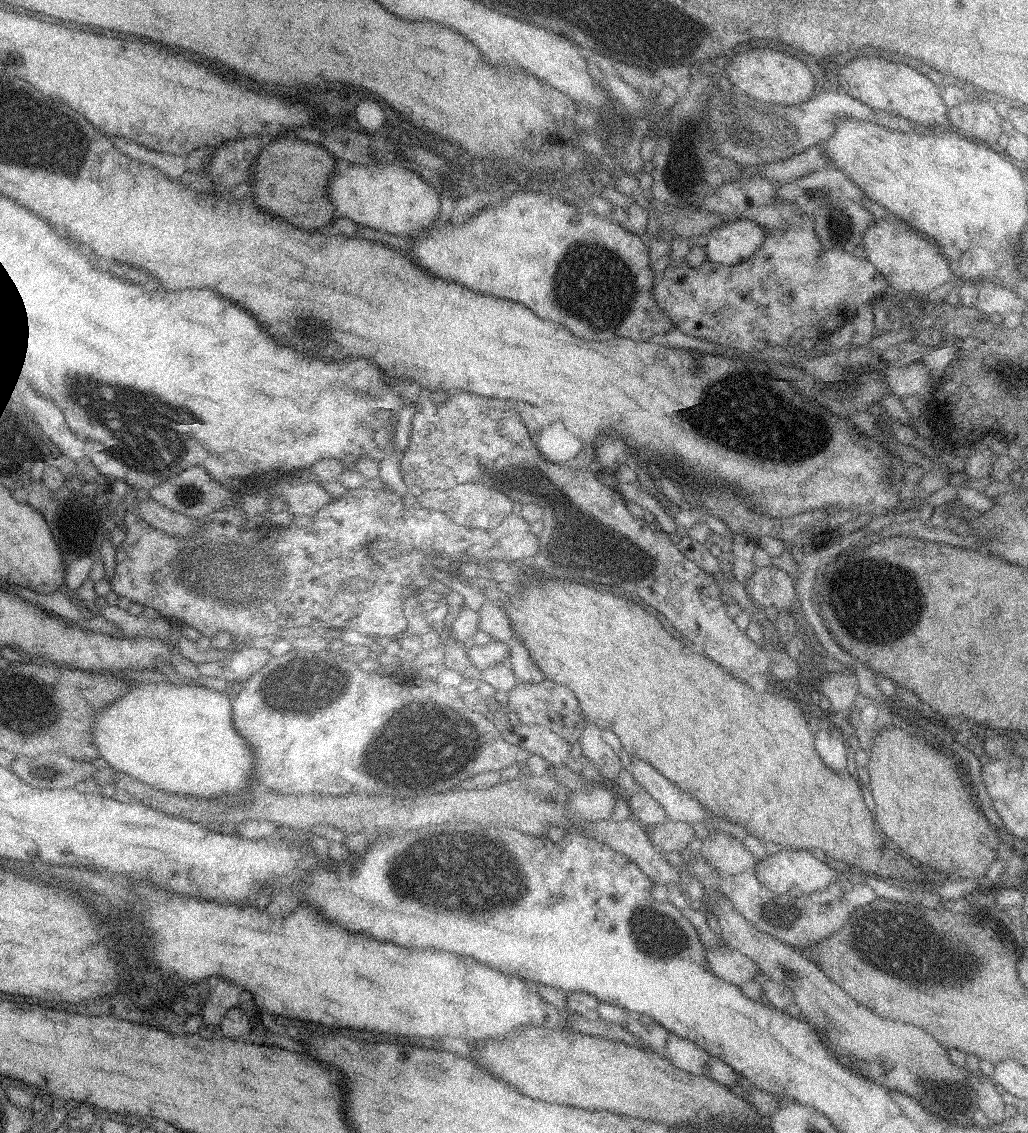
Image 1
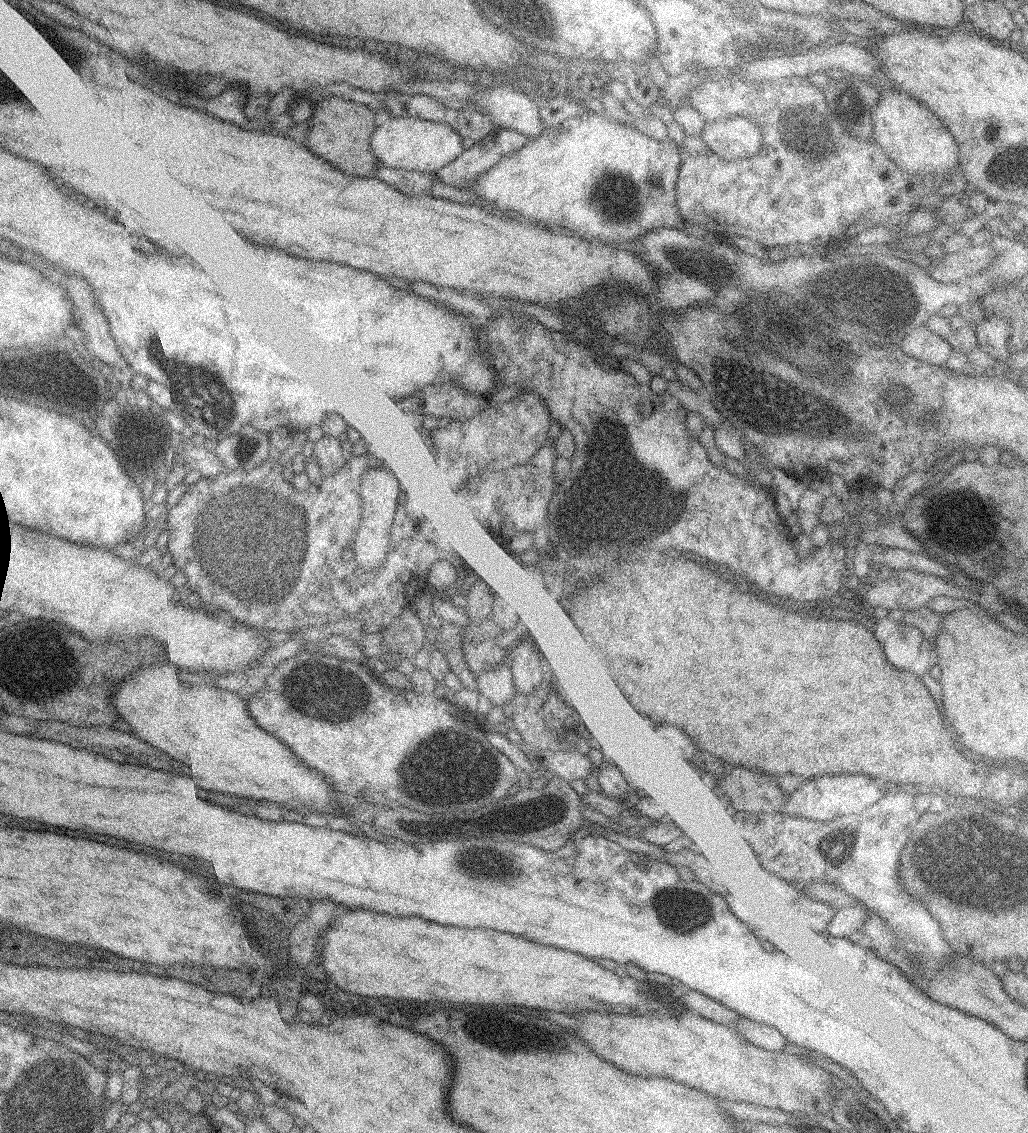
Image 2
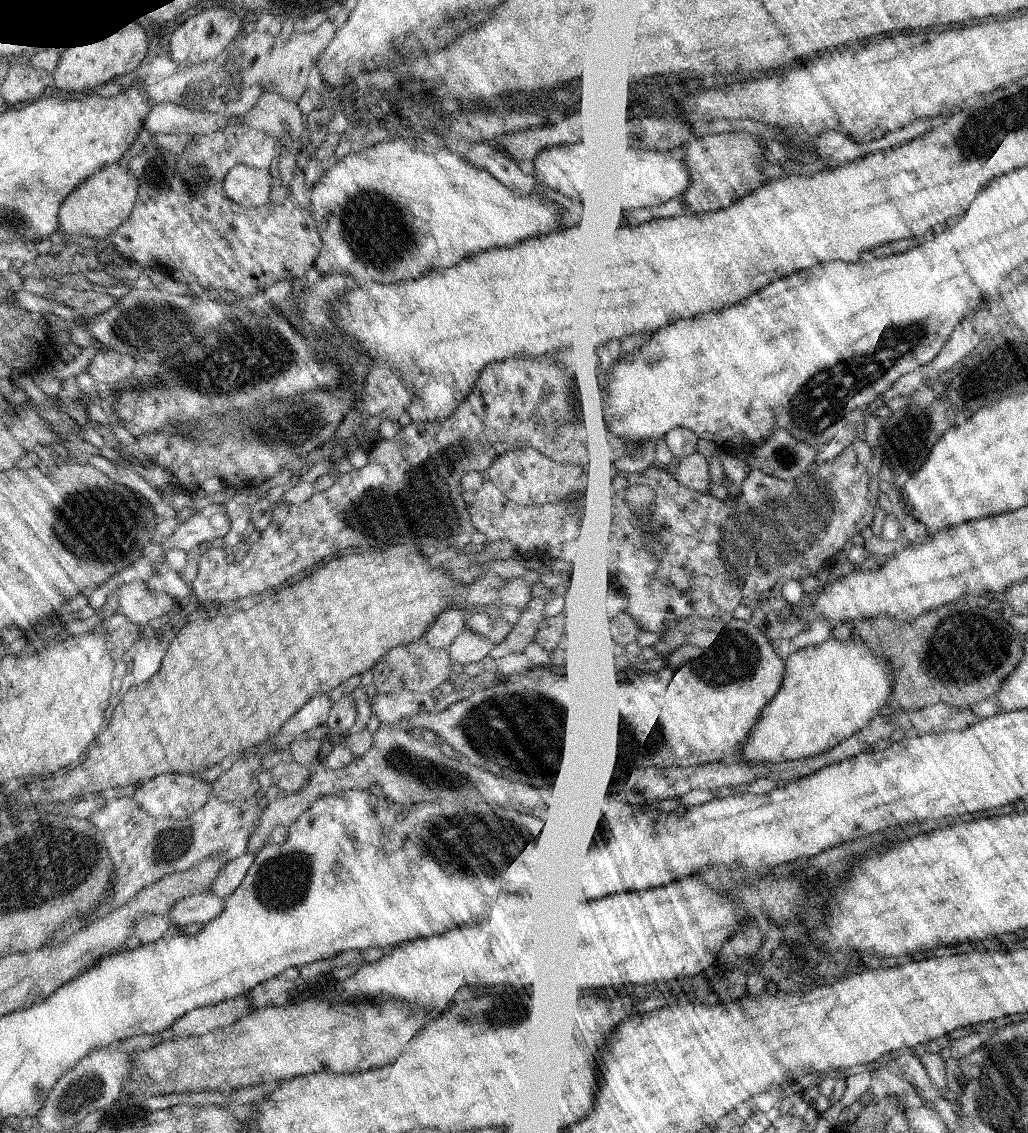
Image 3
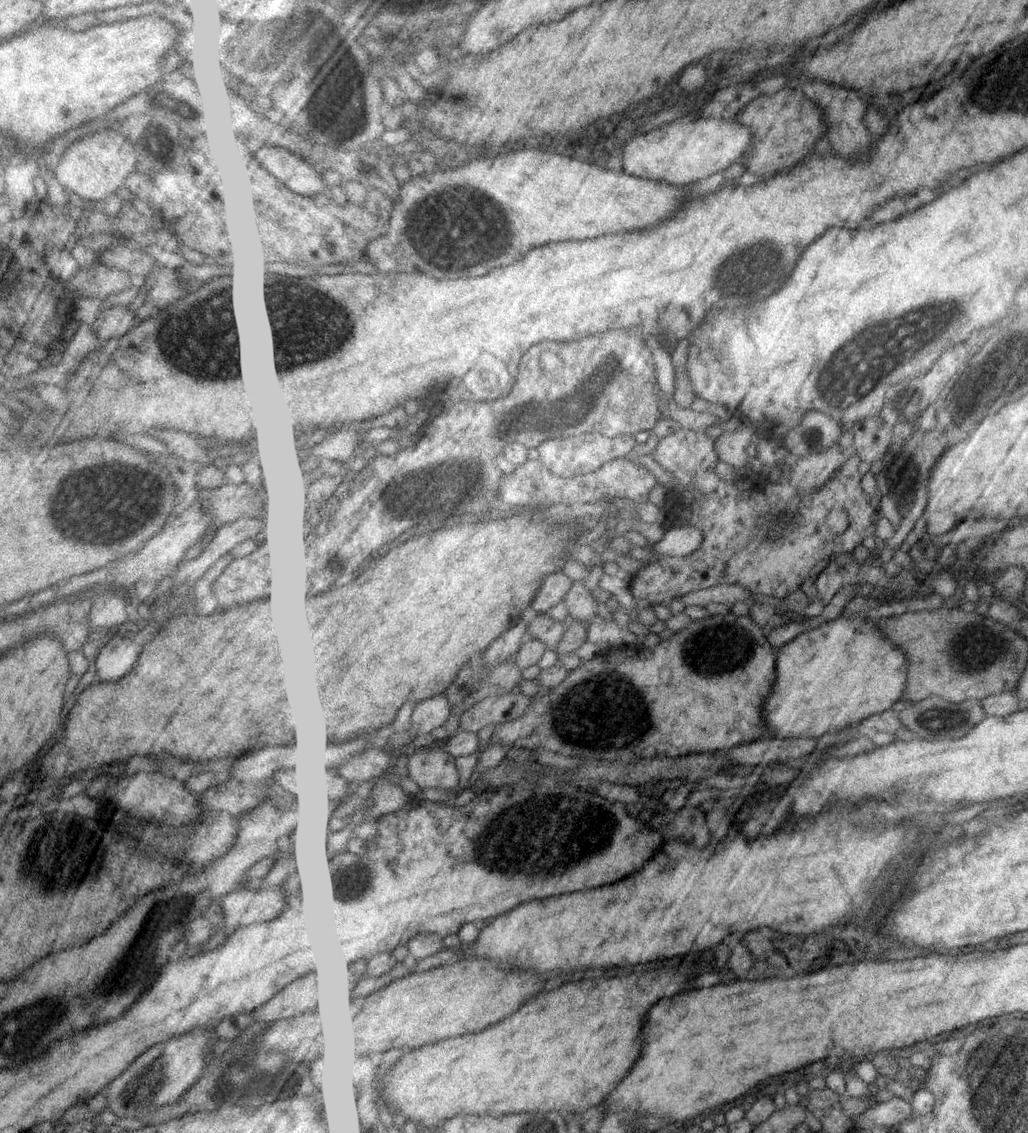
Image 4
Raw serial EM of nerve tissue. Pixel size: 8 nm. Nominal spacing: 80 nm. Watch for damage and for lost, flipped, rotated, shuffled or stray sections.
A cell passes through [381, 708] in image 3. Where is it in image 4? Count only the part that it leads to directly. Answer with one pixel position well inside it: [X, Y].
[495, 711]

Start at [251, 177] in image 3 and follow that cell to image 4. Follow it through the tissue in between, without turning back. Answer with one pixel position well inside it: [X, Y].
[299, 177]

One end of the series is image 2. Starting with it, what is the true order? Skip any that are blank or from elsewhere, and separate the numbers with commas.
2, 3, 1, 4

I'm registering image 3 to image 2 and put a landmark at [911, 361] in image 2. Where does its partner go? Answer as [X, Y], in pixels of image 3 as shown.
[123, 379]

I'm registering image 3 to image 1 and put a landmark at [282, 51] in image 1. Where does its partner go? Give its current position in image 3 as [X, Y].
[754, 42]

